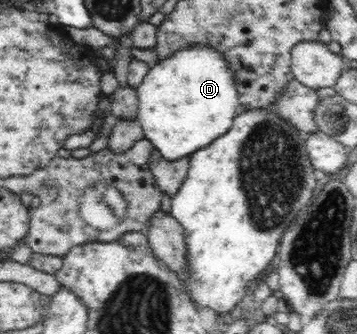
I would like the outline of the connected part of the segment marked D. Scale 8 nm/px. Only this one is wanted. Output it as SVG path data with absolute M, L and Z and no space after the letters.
M210 42L180 47L167 57L158 59L150 65L146 76L137 86L137 119L148 143L152 148L158 148L167 160L191 156L194 152L209 146L215 138L229 132L239 116L238 106L241 104L237 86L234 69L230 67L226 53L216 49Z

